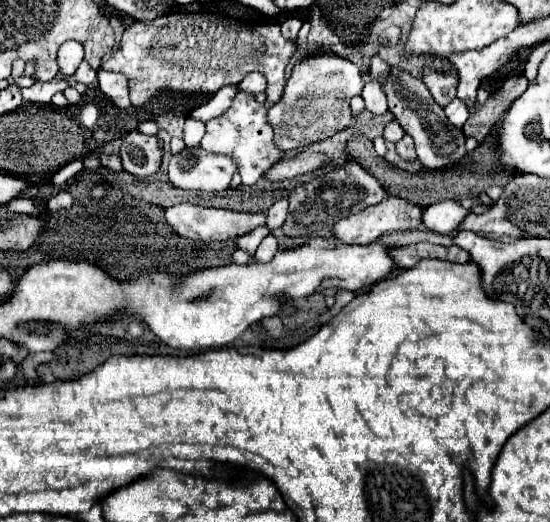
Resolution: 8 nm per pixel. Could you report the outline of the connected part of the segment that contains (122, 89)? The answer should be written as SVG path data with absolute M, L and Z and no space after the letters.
M97 70L97 80L99 80L99 88L105 96L109 96L113 100L113 104L121 110L129 108L129 84L125 74L121 72L107 72L107 70Z

